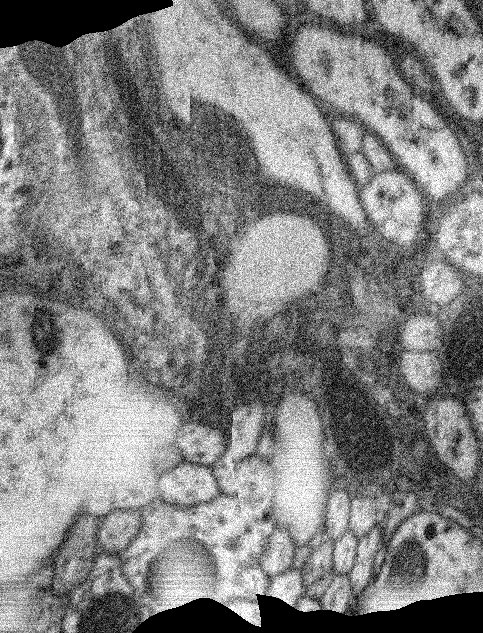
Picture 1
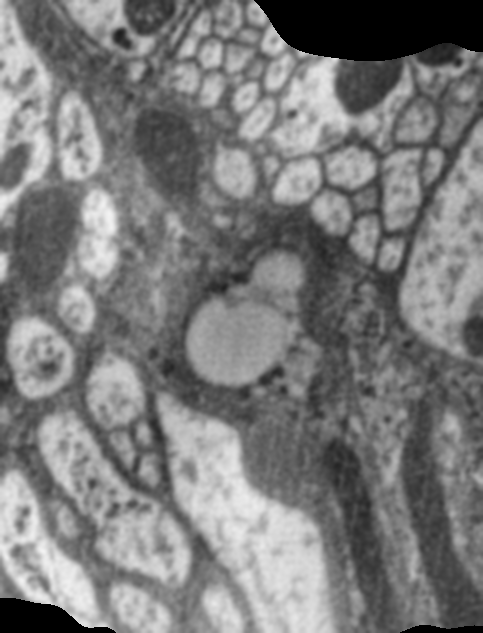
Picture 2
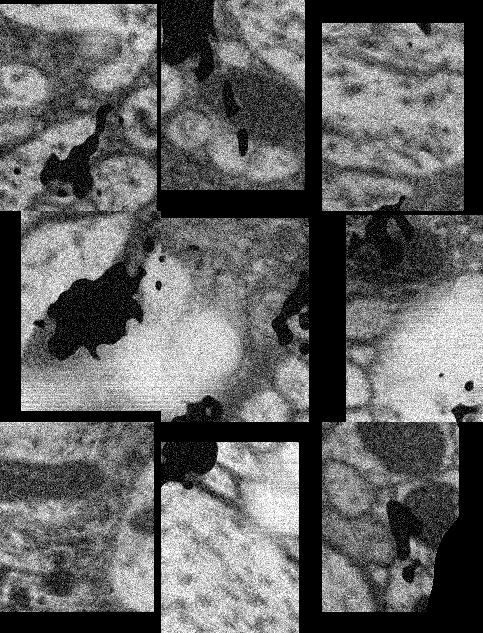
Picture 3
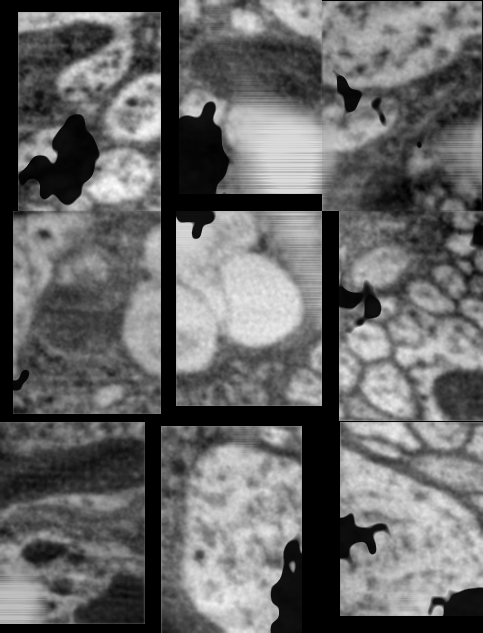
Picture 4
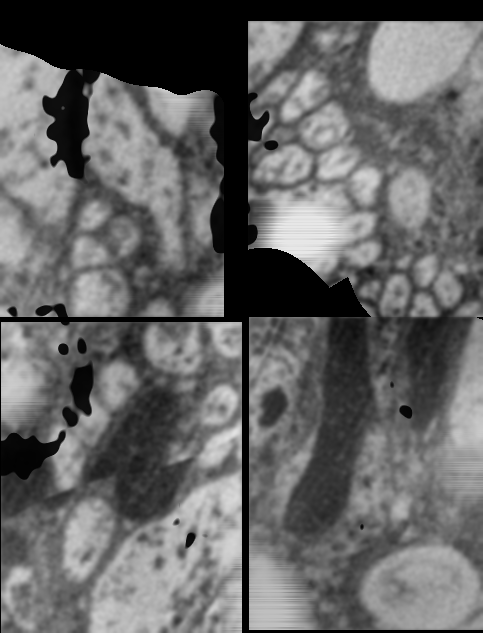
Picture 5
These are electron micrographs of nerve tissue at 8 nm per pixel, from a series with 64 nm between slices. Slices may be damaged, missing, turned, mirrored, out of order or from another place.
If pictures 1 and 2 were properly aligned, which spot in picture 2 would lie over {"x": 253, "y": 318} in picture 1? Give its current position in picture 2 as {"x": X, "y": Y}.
{"x": 270, "y": 289}

